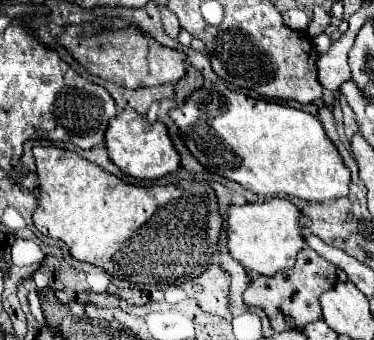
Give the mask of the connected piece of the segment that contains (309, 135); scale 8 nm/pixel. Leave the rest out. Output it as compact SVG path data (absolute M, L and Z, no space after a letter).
M222 81L206 83L170 111L186 149L208 171L240 183L260 195L294 195L304 201L328 201L348 193L350 171L326 137L322 123L300 109L252 99L230 91Z

